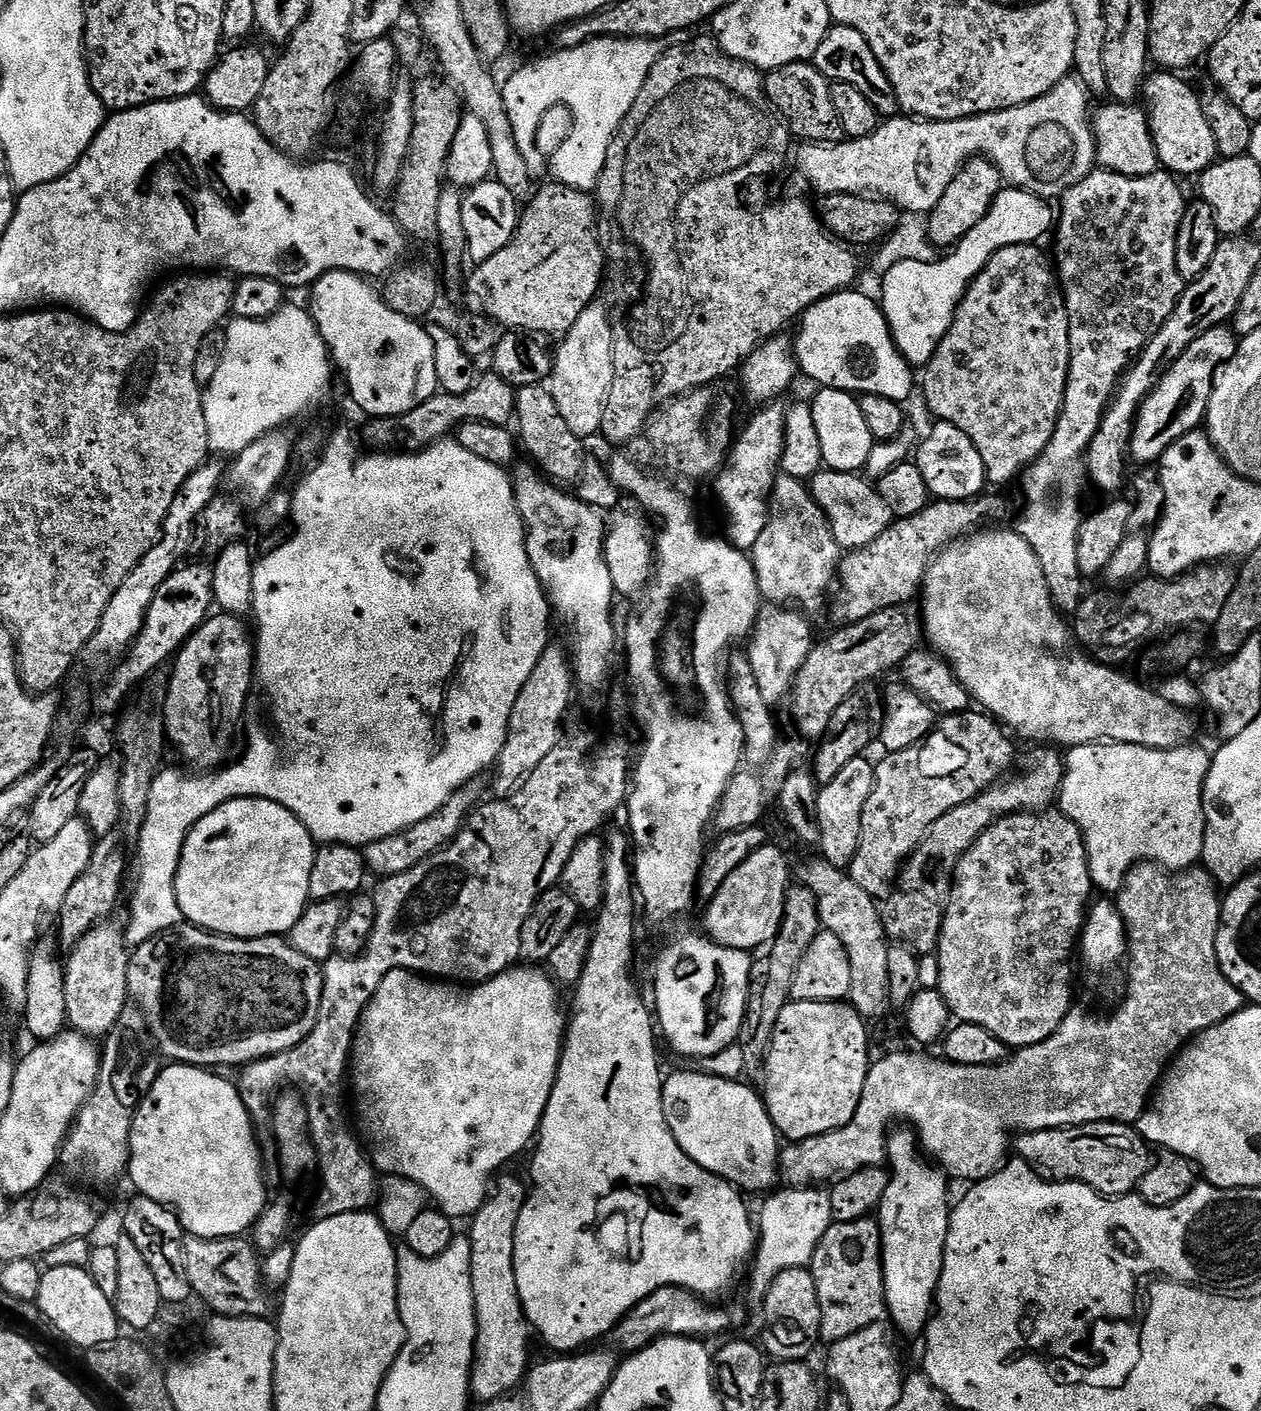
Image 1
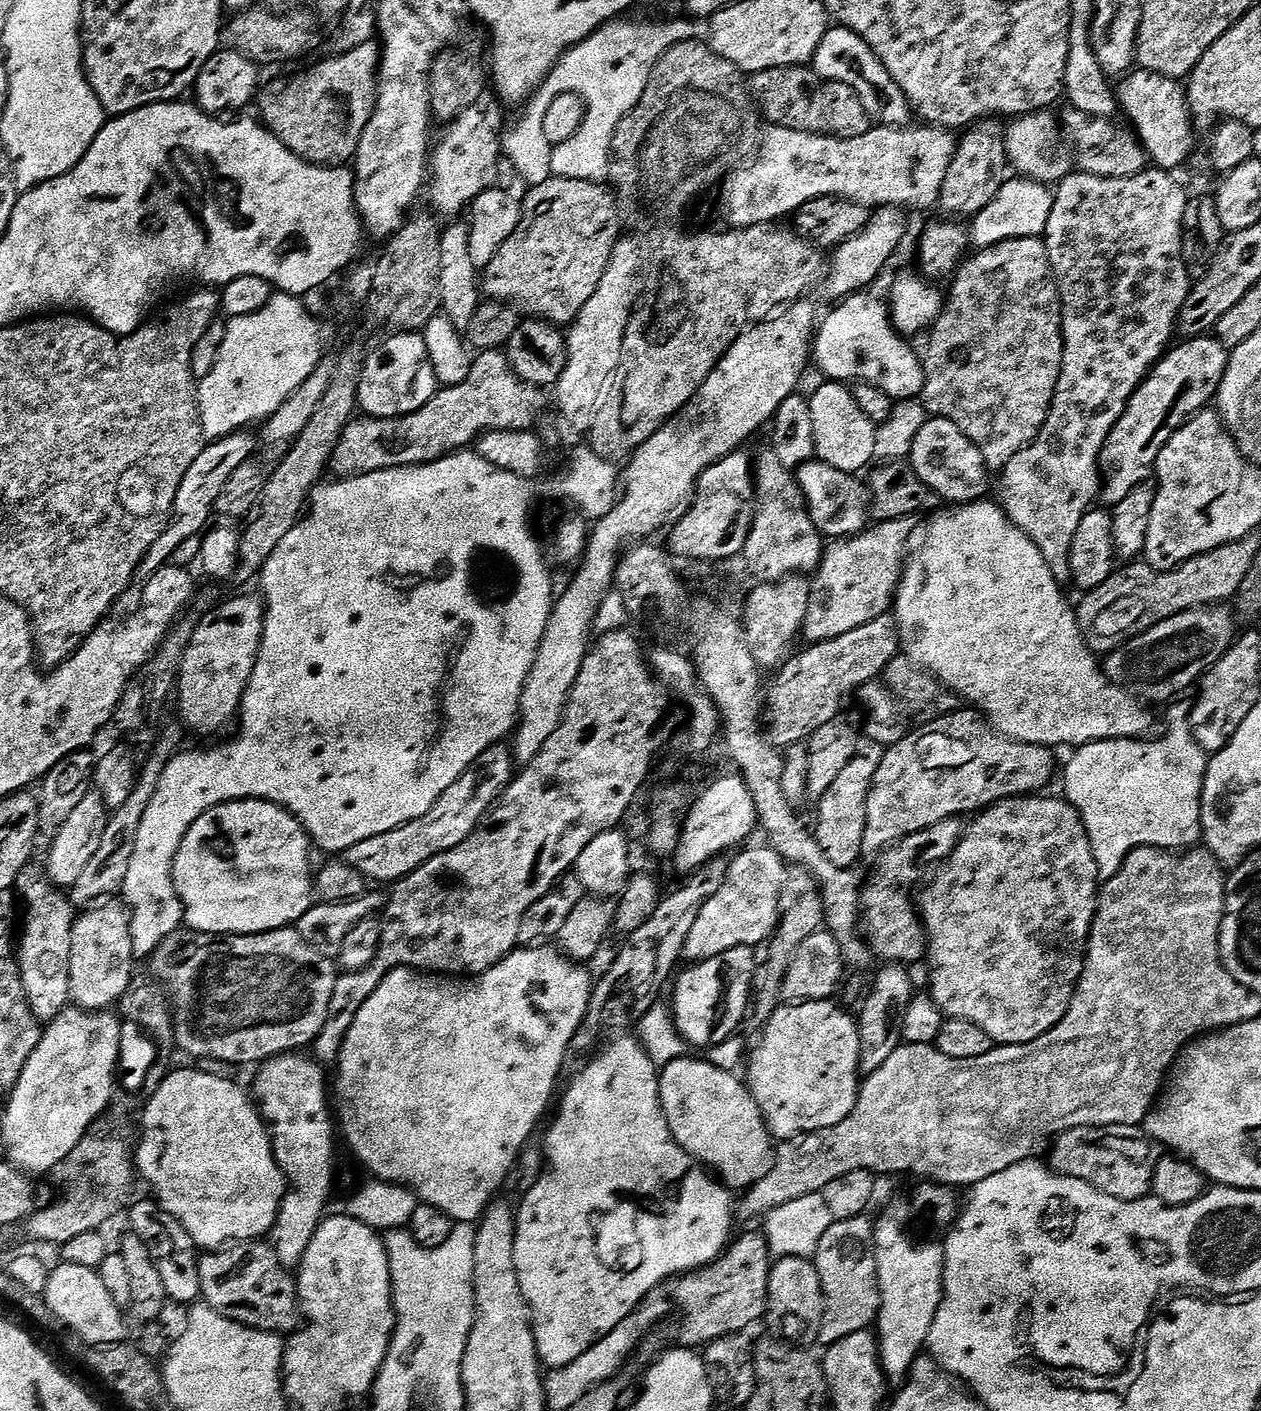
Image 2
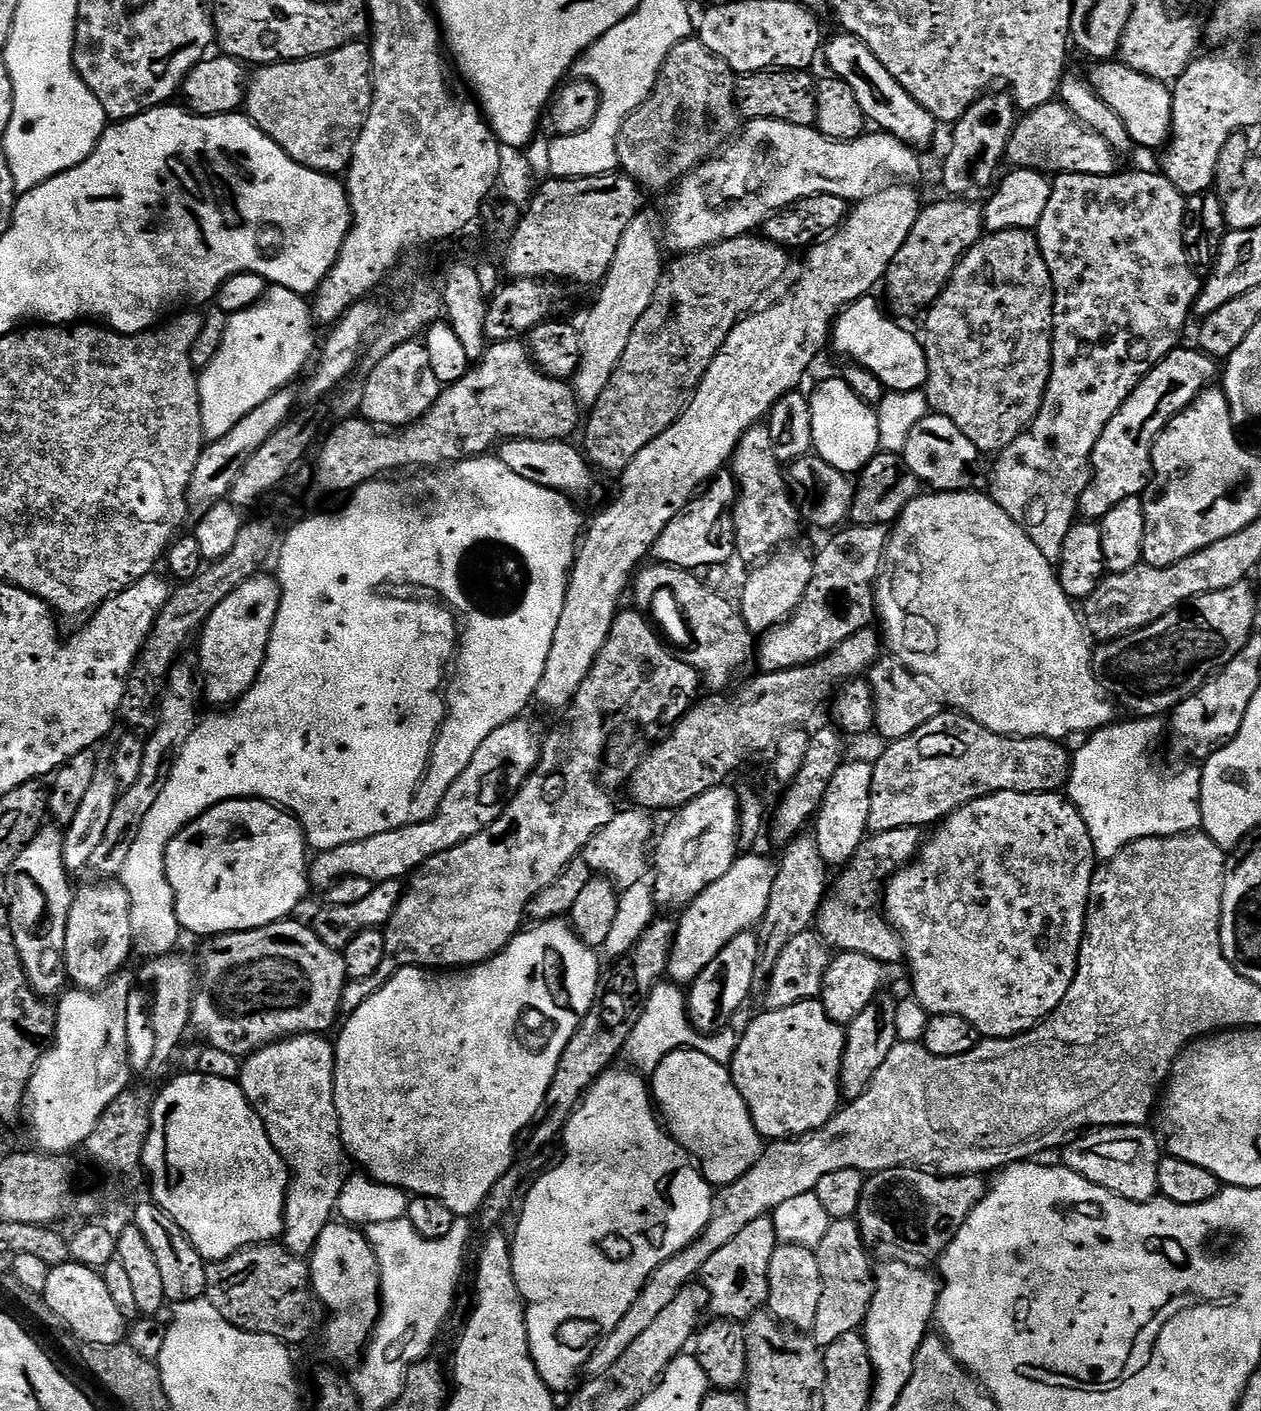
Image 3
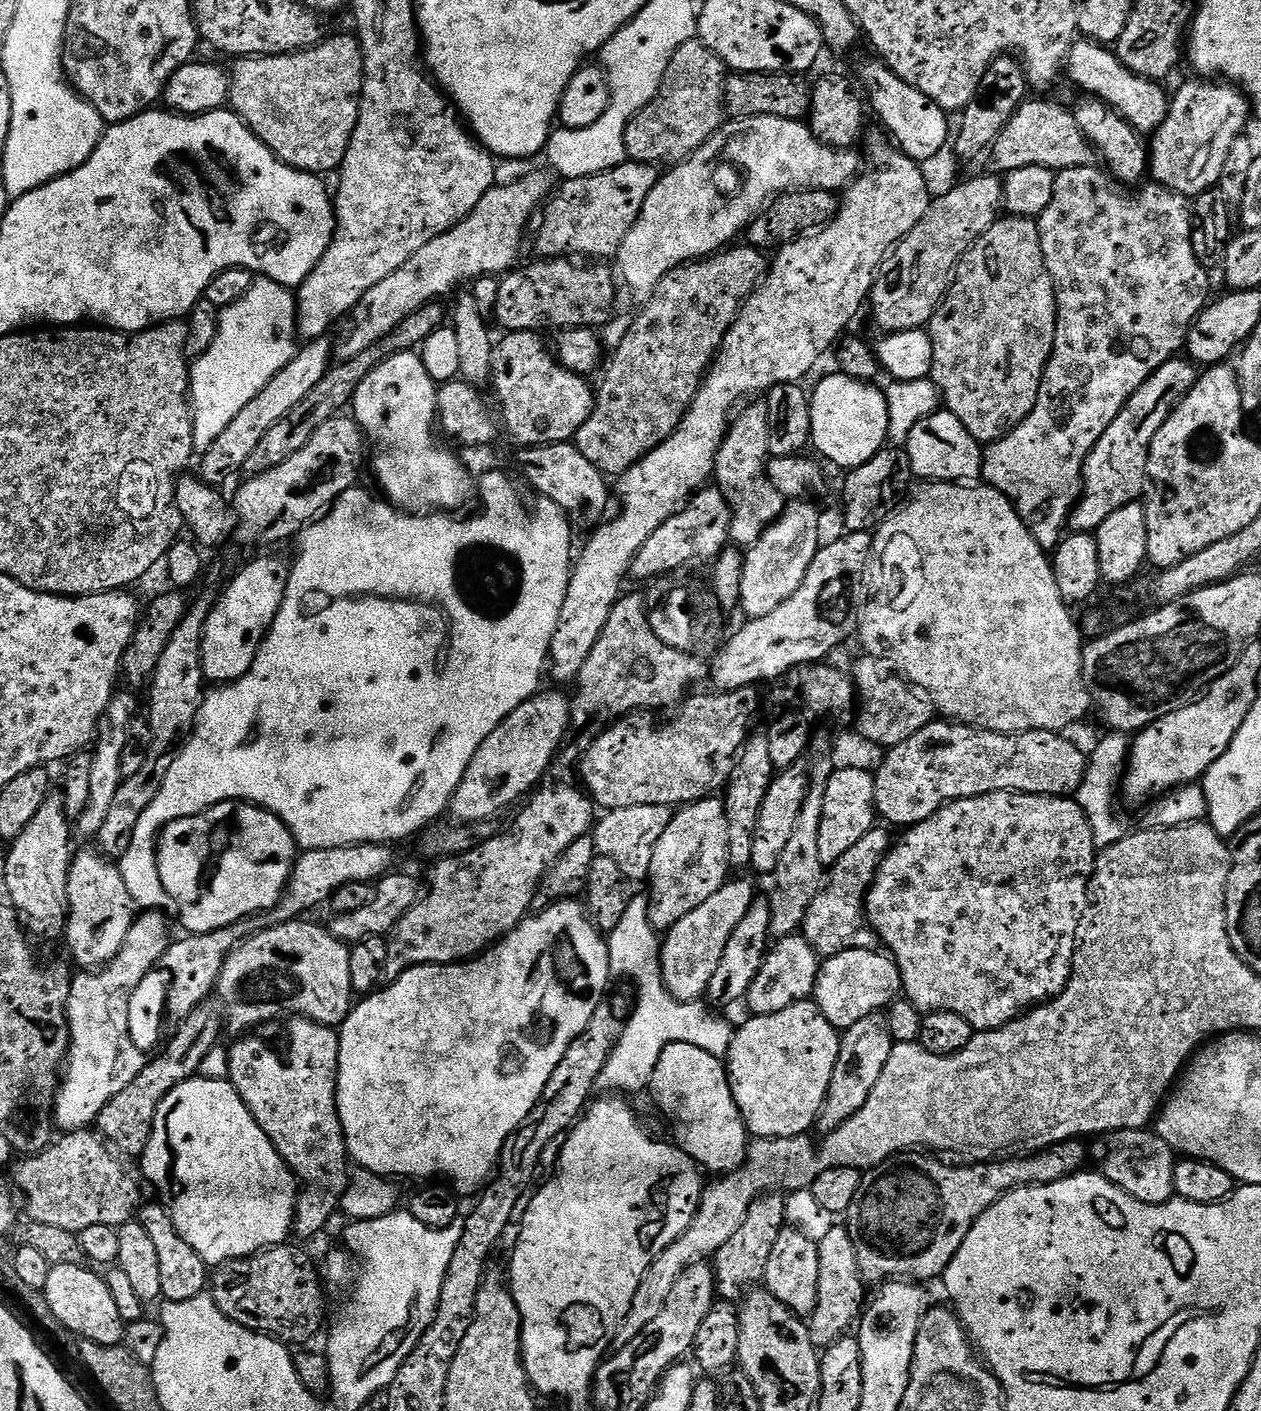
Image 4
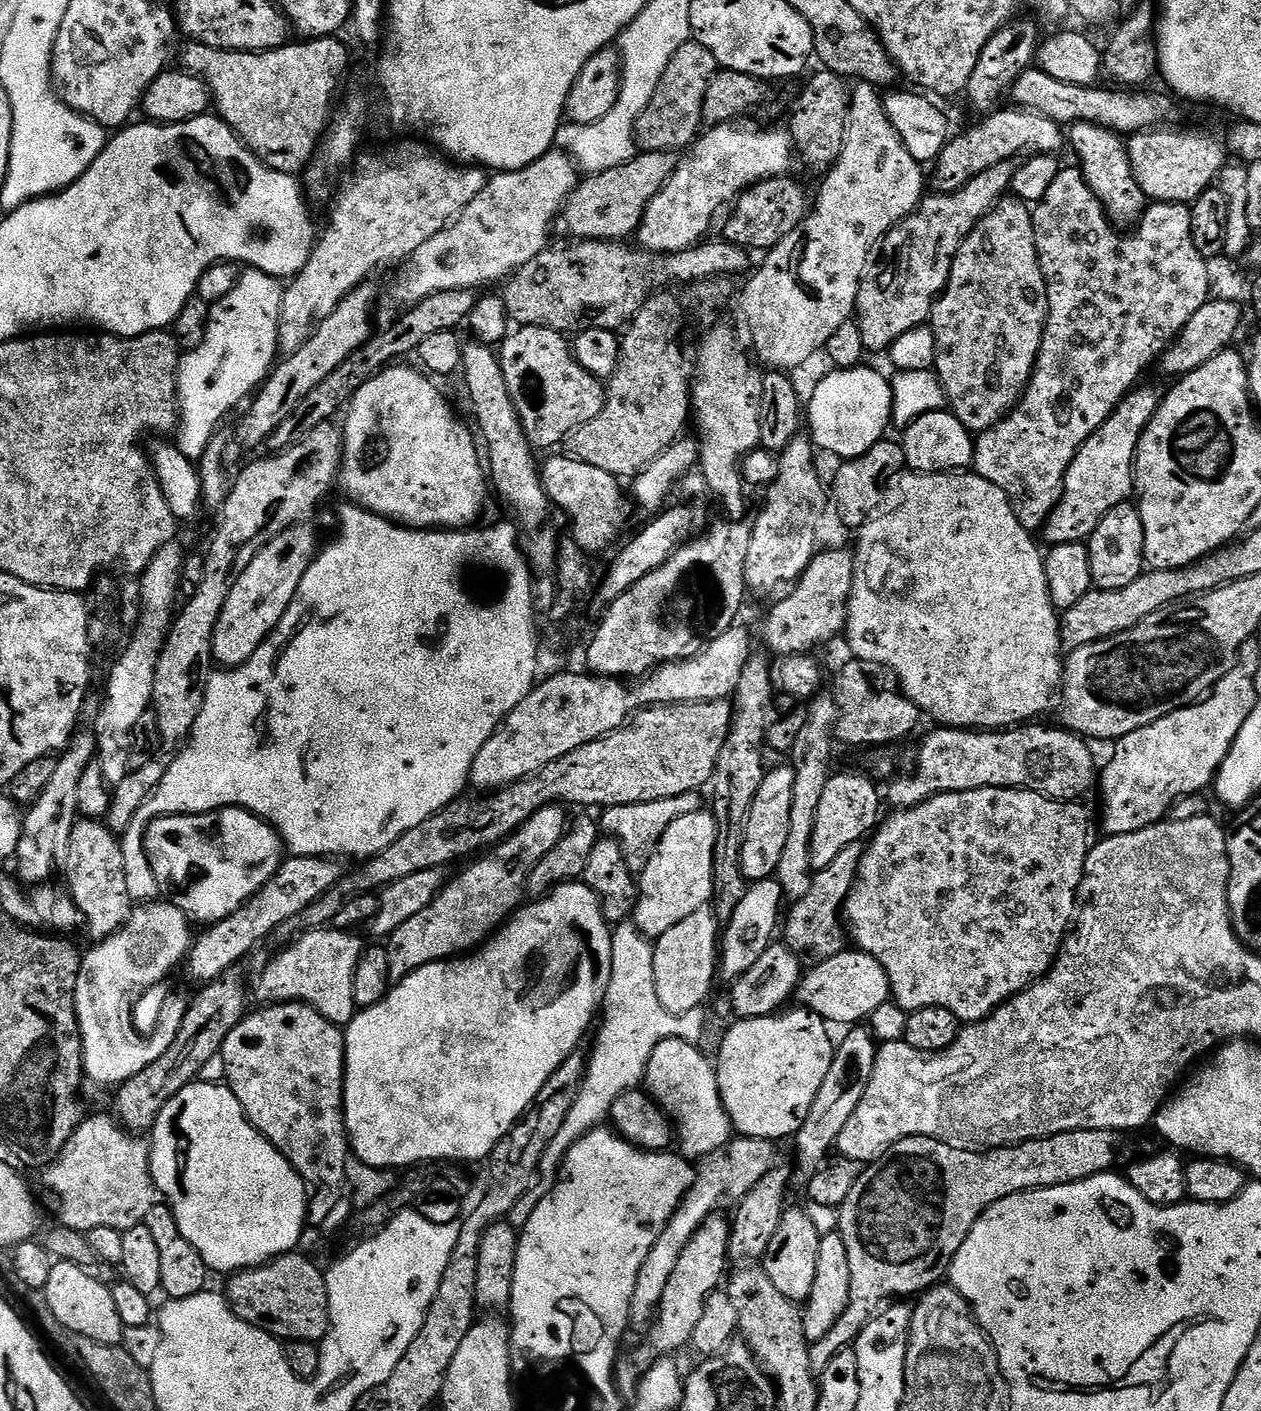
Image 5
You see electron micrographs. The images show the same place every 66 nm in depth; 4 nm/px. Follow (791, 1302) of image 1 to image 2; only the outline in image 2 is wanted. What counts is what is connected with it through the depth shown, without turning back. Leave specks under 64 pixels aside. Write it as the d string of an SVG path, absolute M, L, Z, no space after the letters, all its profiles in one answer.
M782 1257L772 1266L768 1283L768 1310L766 1324L772 1327L771 1335L793 1346L812 1346L820 1339L824 1321L824 1291L818 1270L811 1259Z

